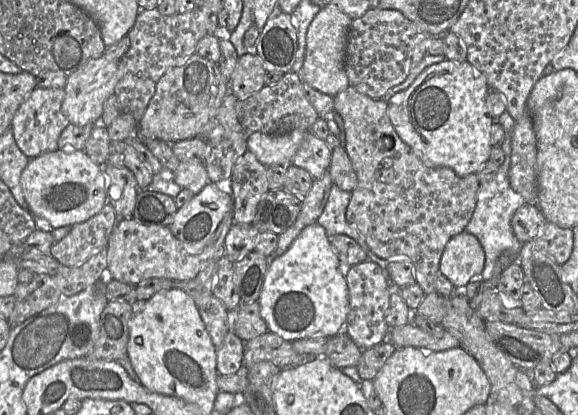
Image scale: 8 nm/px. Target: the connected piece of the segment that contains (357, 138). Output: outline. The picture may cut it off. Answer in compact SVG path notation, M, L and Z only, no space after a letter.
M349 86L347 89L335 95L333 97L333 100L334 111L342 118L344 124L344 148L351 160L353 169L357 176L357 186L352 191L352 196L346 210L346 220L353 228L355 228L359 232L359 234L364 238L365 242L367 243L371 251L378 257L385 260L409 258L414 265L416 282L420 285L424 293L436 293L435 277L436 274L439 272L440 261L444 249L452 237L465 231L475 211L478 200L478 191L480 188L480 182L477 173L473 173L467 176L459 176L451 168L430 167L424 164L423 161L418 157L418 155L413 151L413 149L409 145L407 145L397 134L388 115L388 102L383 100L383 98L370 98L358 92L352 86Z

